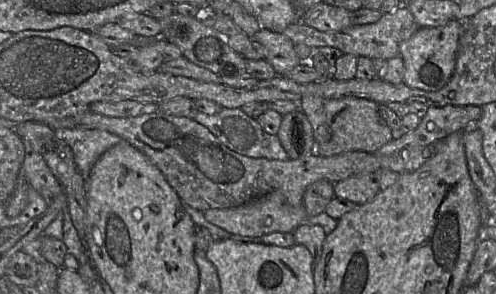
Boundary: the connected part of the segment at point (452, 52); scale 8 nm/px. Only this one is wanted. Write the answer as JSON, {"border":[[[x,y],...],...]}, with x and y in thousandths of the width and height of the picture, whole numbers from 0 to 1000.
{"border":[[[913,65],[883,92],[845,92],[823,136],[813,139],[804,156],[804,190],[810,194],[817,224],[813,282],[827,299],[871,313],[893,299],[917,238],[931,105],[931,75]]]}

